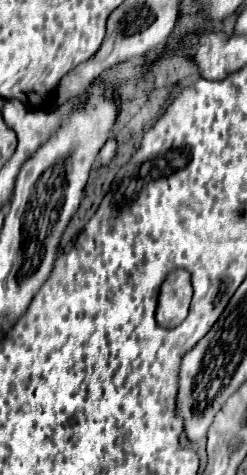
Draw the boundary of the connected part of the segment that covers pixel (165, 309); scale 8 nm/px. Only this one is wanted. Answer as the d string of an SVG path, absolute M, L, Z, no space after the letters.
M176 270L160 288L156 322L164 328L176 328L186 316L192 300L190 276L184 270Z

